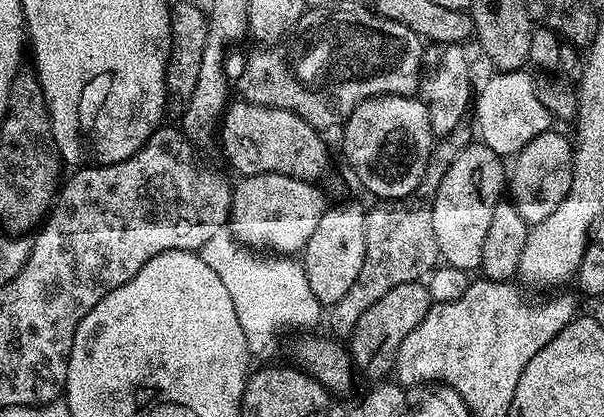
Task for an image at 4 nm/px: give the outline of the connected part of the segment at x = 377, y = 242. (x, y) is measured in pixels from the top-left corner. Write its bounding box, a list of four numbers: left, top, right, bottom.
[328,125,472,336]

